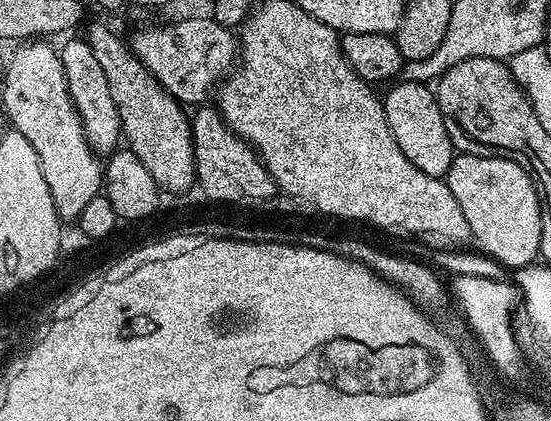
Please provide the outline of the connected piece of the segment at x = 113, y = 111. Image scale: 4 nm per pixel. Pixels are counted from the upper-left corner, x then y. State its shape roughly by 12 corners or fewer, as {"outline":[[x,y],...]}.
{"outline":[[87,39],[59,45],[89,146],[117,151],[118,106]]}

